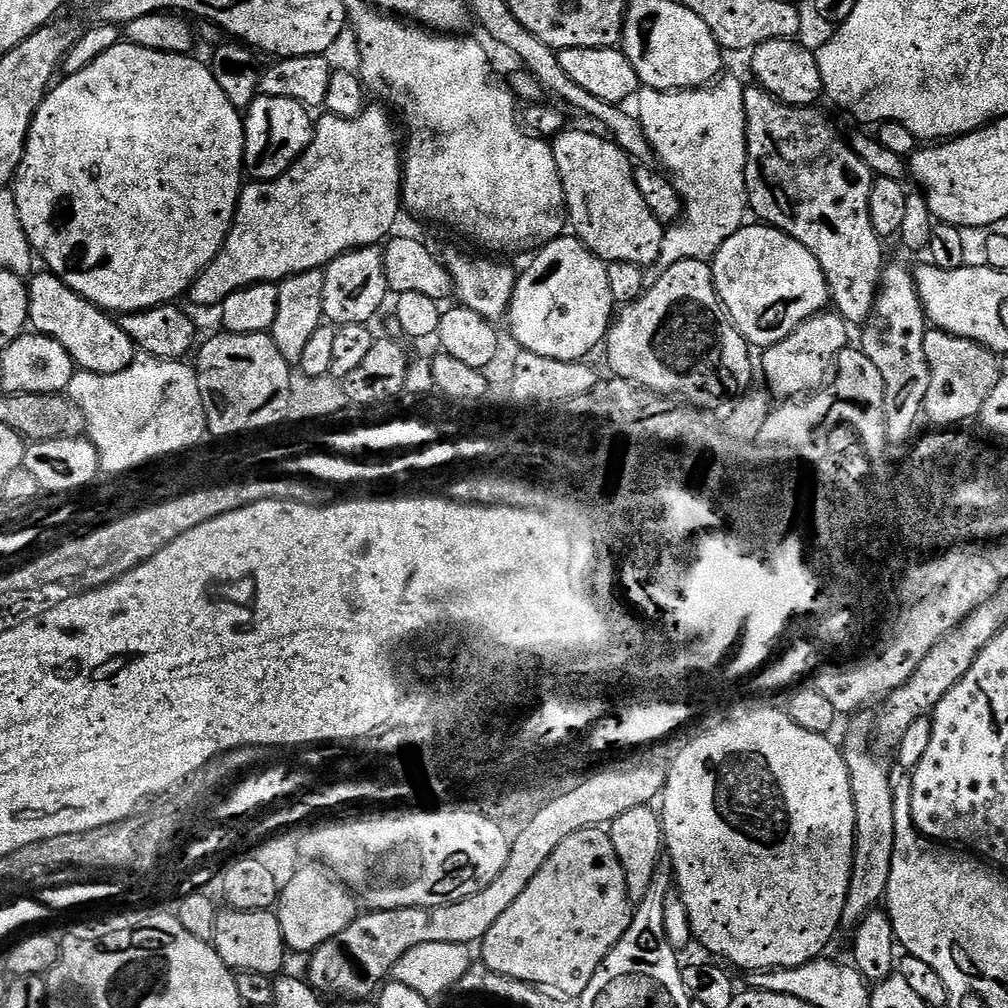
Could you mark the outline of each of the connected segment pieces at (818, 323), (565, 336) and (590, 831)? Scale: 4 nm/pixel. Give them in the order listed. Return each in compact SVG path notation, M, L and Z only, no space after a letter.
M825 310L809 320L803 320L789 336L782 338L780 344L763 349L764 380L769 388L767 391L773 397L792 396L788 398L800 398L805 394L819 392L829 383L840 351L849 347L848 331L850 325L847 320L840 317L839 312Z
M572 234L559 236L557 240L552 240L549 244L545 244L543 248L539 249L539 251L531 257L531 260L532 265L530 265L525 272L521 271L519 275L517 275L516 289L512 295L512 305L508 308L506 320L507 323L512 323L513 338L520 343L518 345L521 349L532 351L534 354L541 355L544 358L554 358L558 359L559 362L568 363L583 361L585 358L588 358L588 355L590 355L599 344L601 347L601 345L605 343L609 327L614 319L614 305L612 302L612 295L610 294L610 281L606 279L608 264L601 260L600 257L594 255L579 238Z
M603 827L583 828L570 834L544 860L542 870L530 878L530 886L518 894L518 899L494 926L490 926L478 948L479 959L494 974L518 978L537 988L547 988L561 996L579 998L590 986L590 978L626 934L634 908L630 903L626 873L614 850L611 835Z

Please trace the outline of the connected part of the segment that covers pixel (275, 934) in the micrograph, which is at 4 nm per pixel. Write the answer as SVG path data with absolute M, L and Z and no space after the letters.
M225 907L217 911L211 943L227 968L275 977L284 964L286 945L280 920L272 910L238 910Z

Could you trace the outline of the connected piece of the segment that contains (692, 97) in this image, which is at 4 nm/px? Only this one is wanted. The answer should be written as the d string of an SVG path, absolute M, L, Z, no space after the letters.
M726 76L703 88L654 90L641 87L634 97L636 117L642 122L642 130L646 130L646 138L652 146L655 157L661 160L659 163L670 173L676 192L682 201L682 215L665 231L658 258L652 265L644 268L643 286L646 290L654 286L658 278L678 261L711 261L722 246L722 242L726 242L726 238L730 238L740 228L745 227L744 212L746 216L749 211L744 177L748 153L748 114L744 97L746 84L745 81Z

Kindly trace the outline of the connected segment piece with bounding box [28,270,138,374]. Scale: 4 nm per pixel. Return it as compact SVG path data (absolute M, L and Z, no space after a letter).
M47 270L38 272L28 284L28 319L35 331L62 342L77 369L94 374L118 374L118 370L126 370L126 366L133 364L138 349L120 323L103 308L72 292L59 276Z

